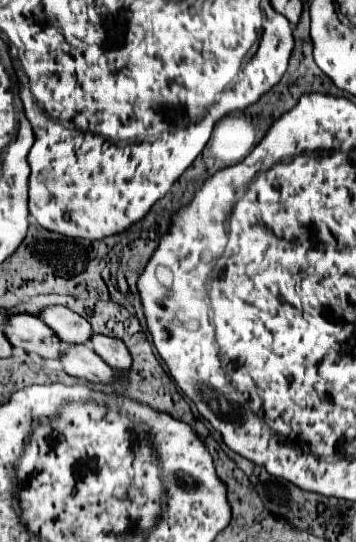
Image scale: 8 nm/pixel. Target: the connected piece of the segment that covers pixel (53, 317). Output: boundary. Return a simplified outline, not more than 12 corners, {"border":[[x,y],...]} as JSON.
{"border":[[67,306],[41,318],[67,344],[87,344],[91,324]]}

